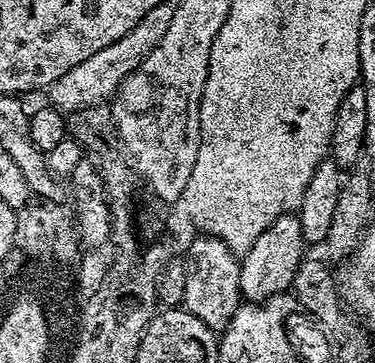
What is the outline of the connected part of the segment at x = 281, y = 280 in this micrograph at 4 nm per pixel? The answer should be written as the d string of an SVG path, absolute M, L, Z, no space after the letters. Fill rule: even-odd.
M298 215L279 216L259 235L257 242L242 253L241 290L243 300L252 304L262 304L274 296L282 296L295 283L295 275L305 259L305 241L301 234L301 222Z

